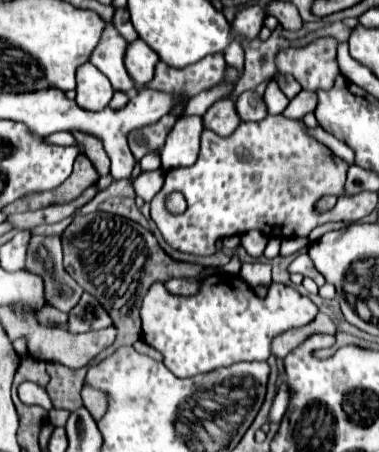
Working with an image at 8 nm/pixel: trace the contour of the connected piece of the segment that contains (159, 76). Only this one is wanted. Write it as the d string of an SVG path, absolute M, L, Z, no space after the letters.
M222 53L204 57L202 61L188 65L186 69L170 69L170 65L158 61L158 69L154 69L154 81L150 81L150 85L146 87L172 95L176 103L174 109L170 109L170 115L178 117L182 115L188 99L204 89L210 89L210 85L220 83L222 73L226 73L226 61Z

